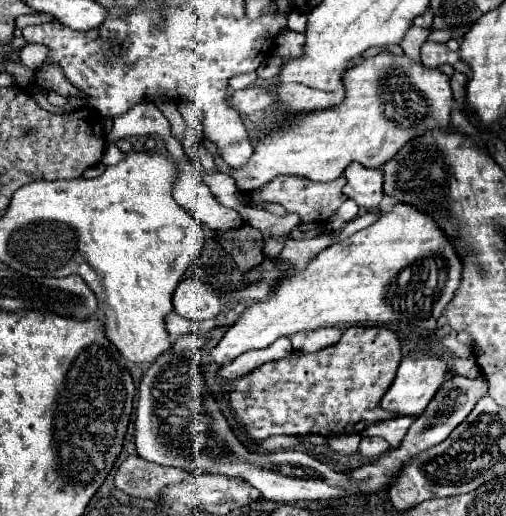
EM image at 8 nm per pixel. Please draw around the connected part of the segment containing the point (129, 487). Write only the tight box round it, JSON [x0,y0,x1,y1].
[115,456,191,500]

